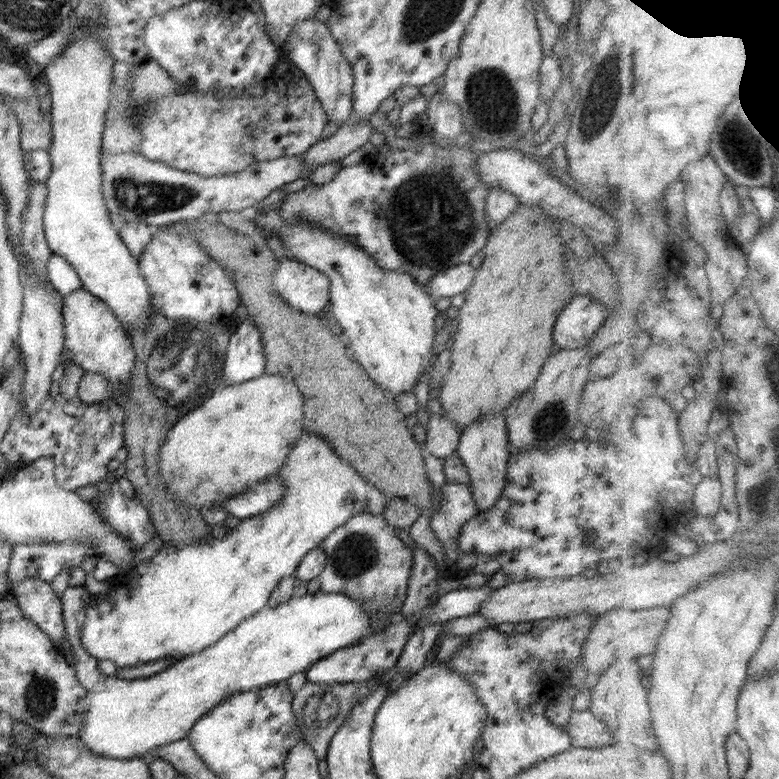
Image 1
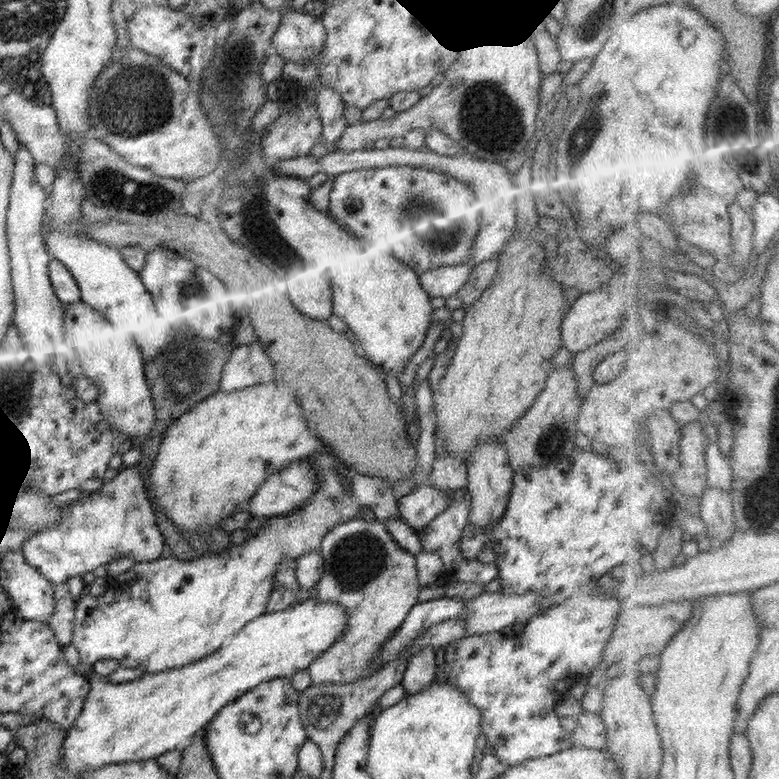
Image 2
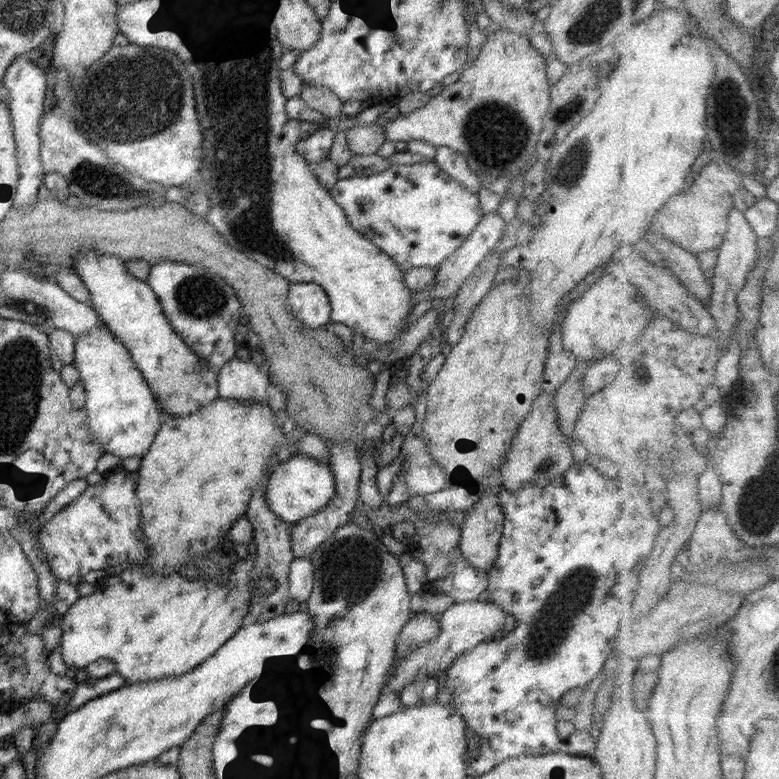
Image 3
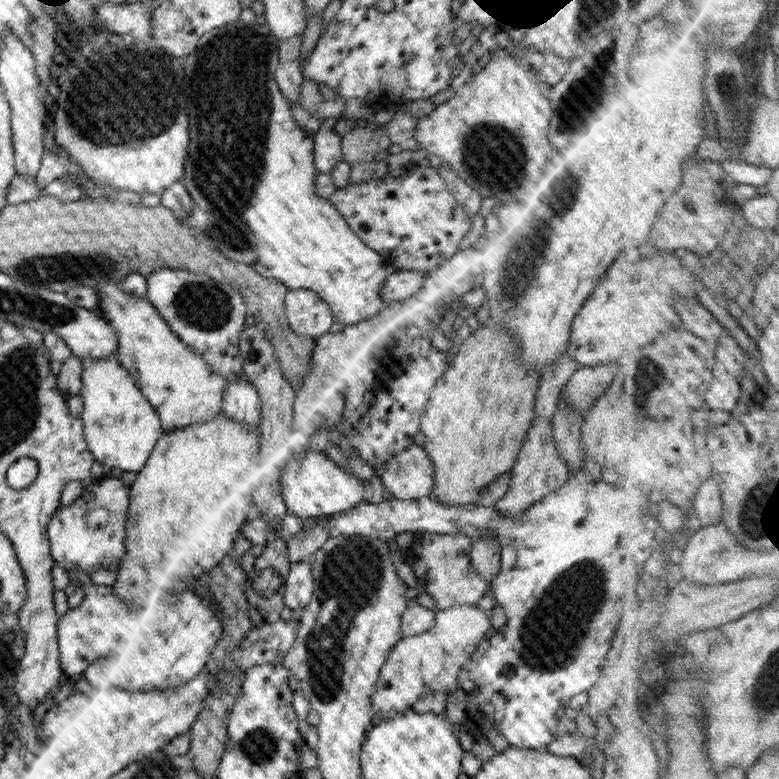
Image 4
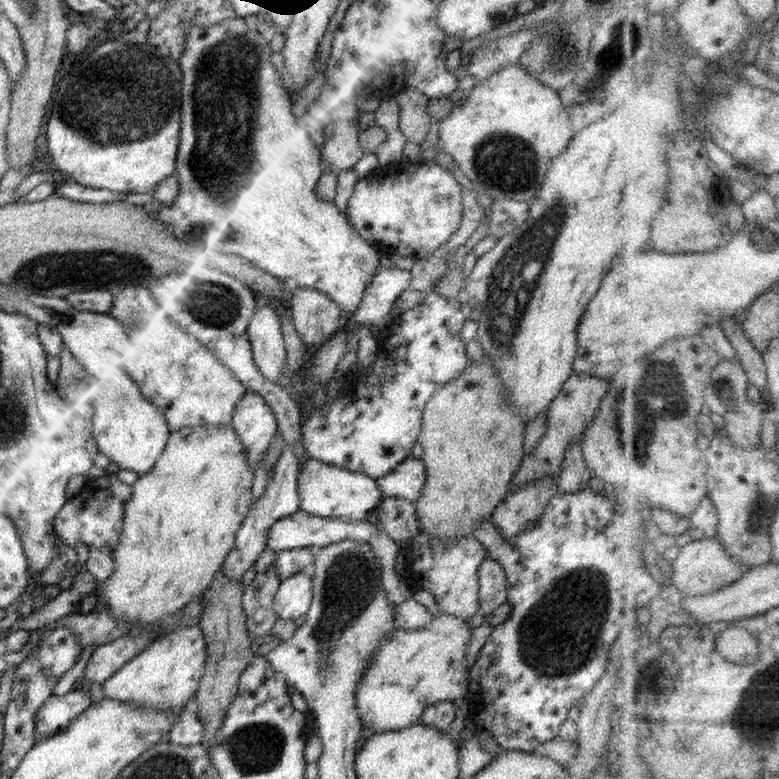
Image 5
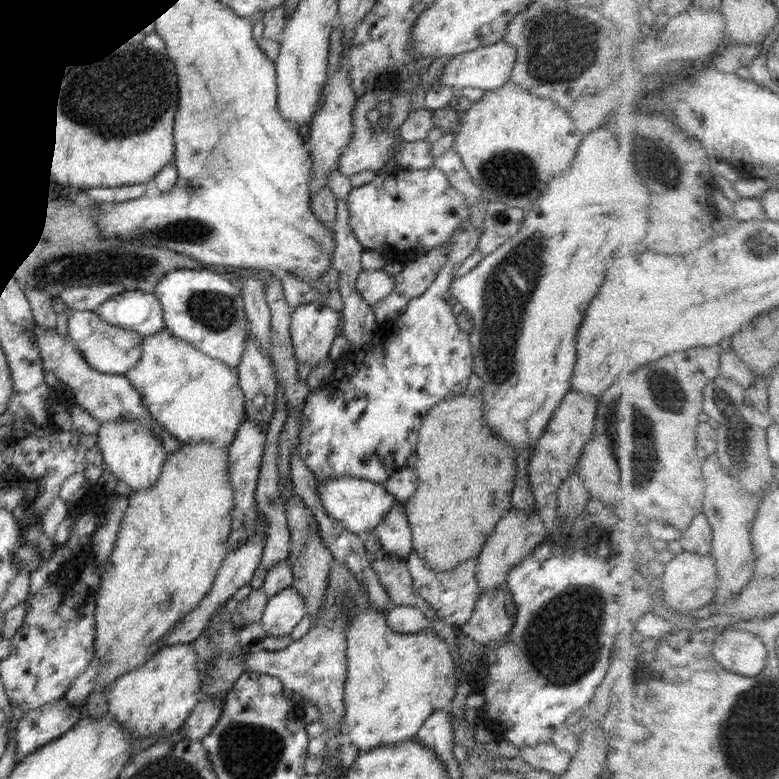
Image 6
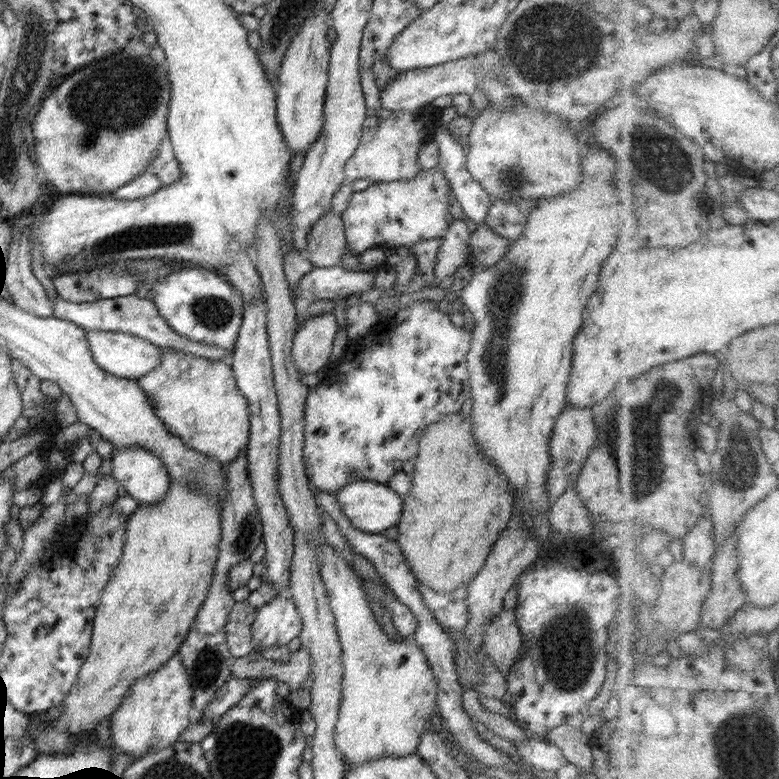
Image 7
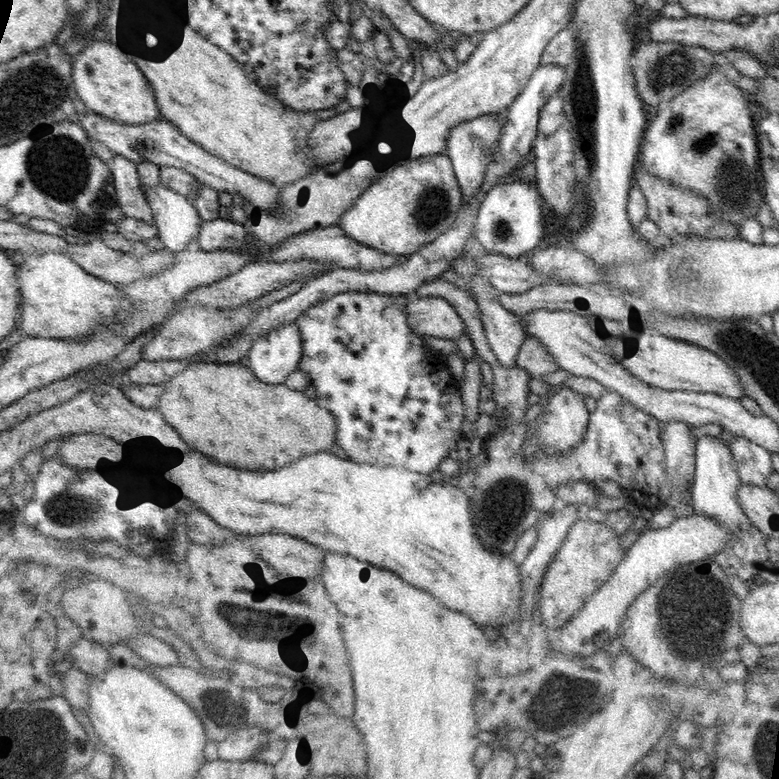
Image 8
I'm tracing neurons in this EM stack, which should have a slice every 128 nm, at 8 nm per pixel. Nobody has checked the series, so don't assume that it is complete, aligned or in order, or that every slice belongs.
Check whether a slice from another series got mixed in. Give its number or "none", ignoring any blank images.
none

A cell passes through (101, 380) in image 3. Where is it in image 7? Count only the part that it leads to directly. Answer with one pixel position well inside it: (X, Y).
(142, 475)

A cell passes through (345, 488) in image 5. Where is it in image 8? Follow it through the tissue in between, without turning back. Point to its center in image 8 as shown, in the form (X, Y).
(274, 359)

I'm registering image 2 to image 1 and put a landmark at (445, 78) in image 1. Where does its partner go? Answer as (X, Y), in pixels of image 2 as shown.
(440, 79)

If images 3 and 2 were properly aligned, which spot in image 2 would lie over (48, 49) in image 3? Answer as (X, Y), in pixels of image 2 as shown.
(43, 50)

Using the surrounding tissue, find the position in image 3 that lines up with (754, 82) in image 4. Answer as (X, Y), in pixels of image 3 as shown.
(751, 85)

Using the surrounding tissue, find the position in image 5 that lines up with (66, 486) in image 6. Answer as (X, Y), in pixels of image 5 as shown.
(68, 482)

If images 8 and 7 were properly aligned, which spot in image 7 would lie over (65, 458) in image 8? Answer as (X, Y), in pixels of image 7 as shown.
(526, 692)

